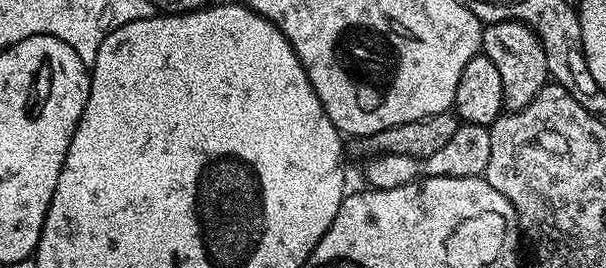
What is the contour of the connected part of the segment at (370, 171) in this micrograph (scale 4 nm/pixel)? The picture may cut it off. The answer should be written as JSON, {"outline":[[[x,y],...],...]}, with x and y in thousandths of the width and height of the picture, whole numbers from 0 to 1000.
{"outline":[[[761,459],[756,470],[751,511],[724,556],[724,571],[716,571],[703,593],[686,593],[685,586],[665,586],[663,578],[619,578],[607,597],[602,623],[602,668],[611,701],[630,713],[632,705],[652,705],[667,683],[680,683],[700,642],[710,653],[743,653],[744,660],[789,660],[799,657],[804,631],[804,601],[810,586],[810,511],[807,478],[792,474],[782,459]]]}

